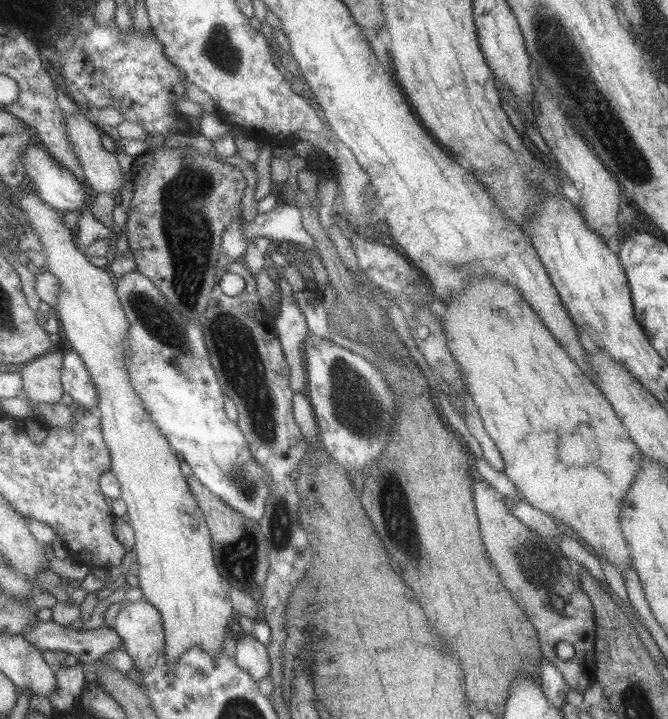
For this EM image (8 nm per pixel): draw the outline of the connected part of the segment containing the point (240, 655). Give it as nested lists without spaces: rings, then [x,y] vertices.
[[[242,632],[236,633],[237,651],[235,652],[236,663],[242,670],[248,671],[251,677],[260,682],[269,676],[271,662],[267,646],[256,640],[252,635]]]

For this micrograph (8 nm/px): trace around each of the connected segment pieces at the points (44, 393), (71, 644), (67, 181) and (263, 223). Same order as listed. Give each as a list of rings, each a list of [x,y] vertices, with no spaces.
[[[62,352],[47,353],[27,363],[19,372],[23,390],[32,403],[61,403],[64,394],[61,381],[63,357]]]
[[[36,621],[22,629],[21,635],[40,651],[62,650],[79,658],[82,664],[94,663],[111,650],[124,649],[112,628],[75,630],[52,621]]]
[[[32,142],[20,155],[21,164],[24,165],[25,174],[34,184],[39,197],[53,207],[54,210],[67,214],[77,211],[79,214],[86,211],[90,214],[90,207],[94,202],[95,193],[85,182],[80,182],[72,171],[62,167],[40,142]]]
[[[293,202],[282,203],[281,205],[275,206],[270,212],[266,212],[264,214],[259,213],[258,215],[256,215],[255,219],[253,219],[252,221],[250,221],[250,223],[248,223],[248,225],[243,225],[243,231],[245,232],[245,235],[247,236],[247,239],[250,240],[250,241],[252,241],[256,237],[260,237],[260,236],[268,237],[268,238],[270,238],[270,240],[272,240],[275,243],[278,243],[280,241],[289,240],[292,243],[292,245],[294,244],[294,247],[296,247],[296,248],[304,248],[304,249],[309,249],[309,250],[316,250],[316,251],[318,251],[318,255],[320,255],[319,250],[317,248],[316,241],[314,240],[314,237],[310,236],[310,234],[308,234],[308,231],[302,225],[302,214],[300,213],[300,208],[298,208],[298,206],[296,206]]]

